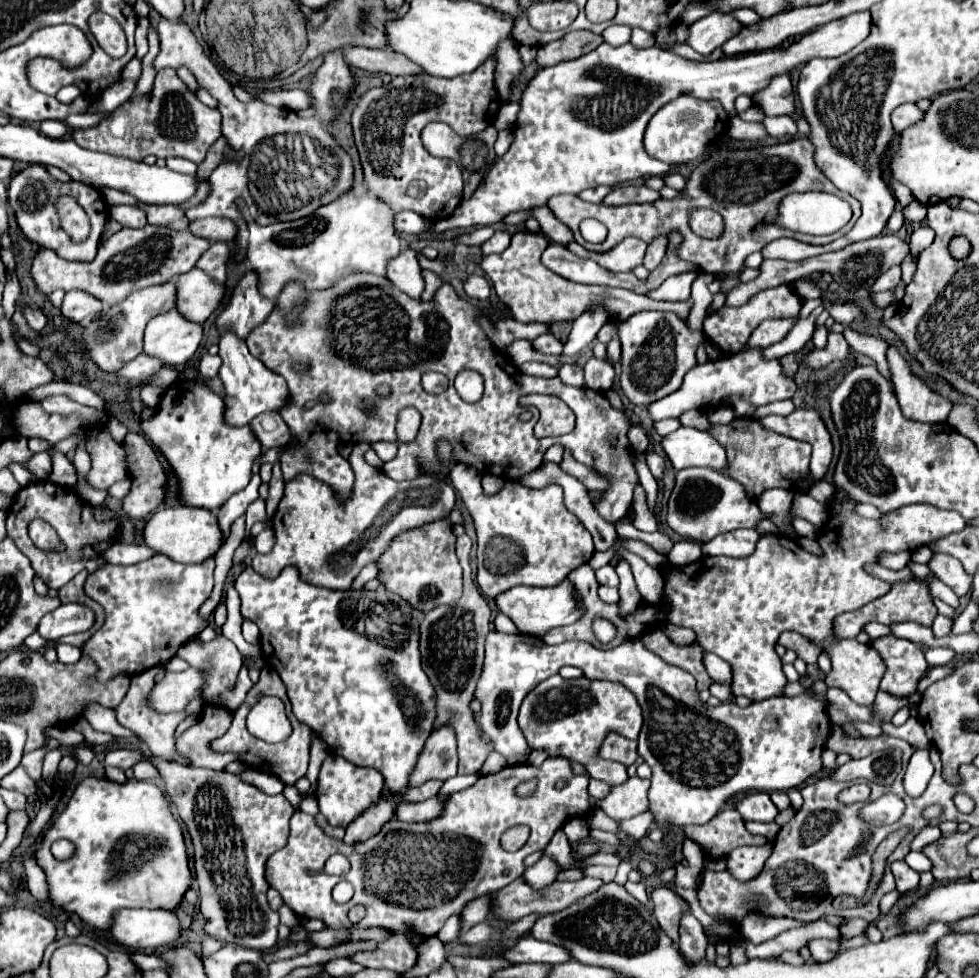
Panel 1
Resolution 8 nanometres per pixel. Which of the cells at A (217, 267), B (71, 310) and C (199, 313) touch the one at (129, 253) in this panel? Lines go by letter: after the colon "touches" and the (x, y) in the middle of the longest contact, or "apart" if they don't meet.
A: touches (201, 255)
B: touches (89, 294)
C: touches (182, 273)

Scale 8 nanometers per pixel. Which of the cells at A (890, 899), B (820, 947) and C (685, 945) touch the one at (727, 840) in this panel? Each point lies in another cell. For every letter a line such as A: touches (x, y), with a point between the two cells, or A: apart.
A: apart
B: apart
C: apart

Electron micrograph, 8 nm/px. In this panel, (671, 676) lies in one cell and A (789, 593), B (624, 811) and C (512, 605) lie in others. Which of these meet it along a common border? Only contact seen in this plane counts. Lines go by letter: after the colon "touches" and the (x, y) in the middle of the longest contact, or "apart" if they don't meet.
A: touches (767, 697)
B: touches (648, 793)
C: touches (529, 635)

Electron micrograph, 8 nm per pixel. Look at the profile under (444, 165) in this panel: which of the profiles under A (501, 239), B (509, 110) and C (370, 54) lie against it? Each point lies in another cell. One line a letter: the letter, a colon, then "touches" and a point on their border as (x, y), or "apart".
A: apart
B: touches (496, 114)
C: touches (406, 74)

